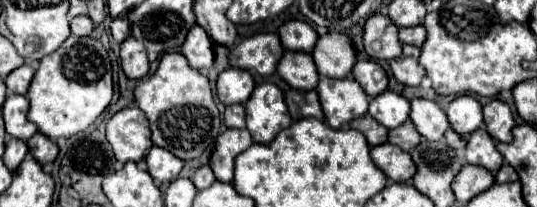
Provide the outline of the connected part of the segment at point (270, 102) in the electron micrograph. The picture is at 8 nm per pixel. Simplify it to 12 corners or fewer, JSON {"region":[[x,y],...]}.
{"region":[[256,85],[244,107],[254,143],[270,143],[292,123],[284,93]]}

